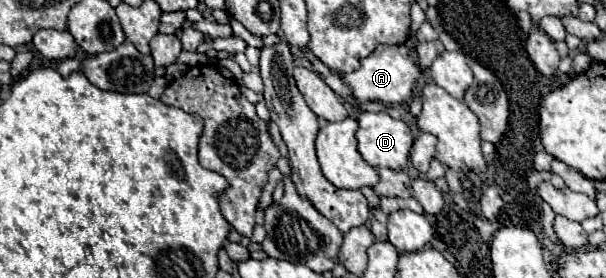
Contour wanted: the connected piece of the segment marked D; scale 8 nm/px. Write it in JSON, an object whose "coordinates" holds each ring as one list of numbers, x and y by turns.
{"coordinates":[[363,112,359,118,359,152,373,168,403,170,413,146,411,128,385,112]]}

